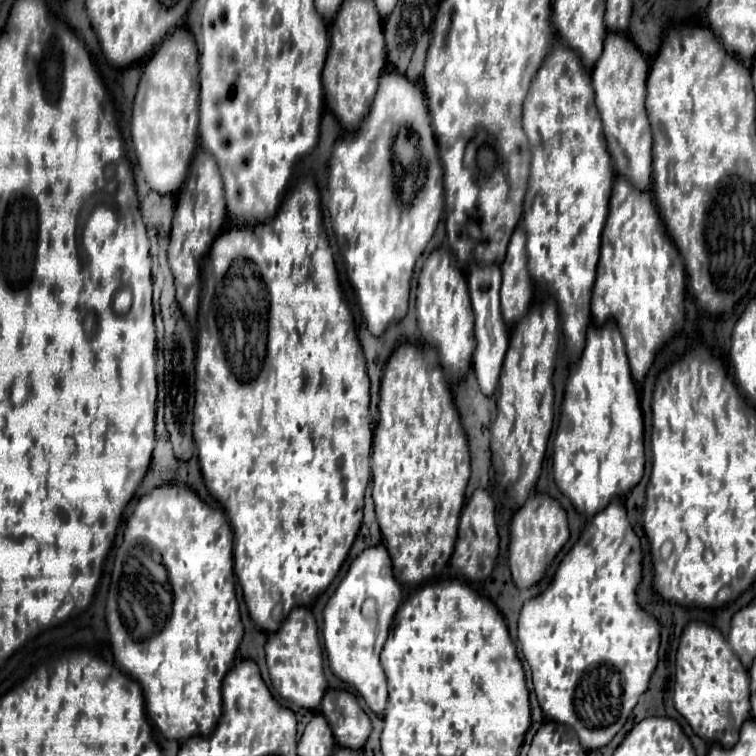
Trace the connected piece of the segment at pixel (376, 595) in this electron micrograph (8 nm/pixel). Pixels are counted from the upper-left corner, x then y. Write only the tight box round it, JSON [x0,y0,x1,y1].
[323,545,401,715]

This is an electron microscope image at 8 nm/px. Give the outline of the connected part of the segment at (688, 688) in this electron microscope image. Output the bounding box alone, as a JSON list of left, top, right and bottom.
[675,623,751,749]

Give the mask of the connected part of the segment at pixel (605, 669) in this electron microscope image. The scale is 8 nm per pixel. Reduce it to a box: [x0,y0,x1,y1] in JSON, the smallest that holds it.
[519,499,659,751]

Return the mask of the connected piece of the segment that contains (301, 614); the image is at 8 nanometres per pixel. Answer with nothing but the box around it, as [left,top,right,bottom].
[265,607,327,711]

